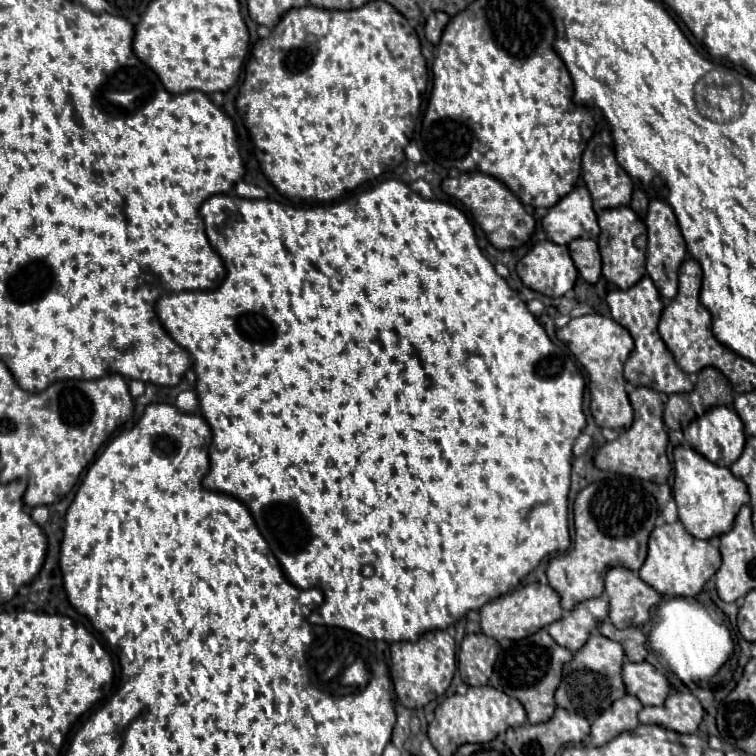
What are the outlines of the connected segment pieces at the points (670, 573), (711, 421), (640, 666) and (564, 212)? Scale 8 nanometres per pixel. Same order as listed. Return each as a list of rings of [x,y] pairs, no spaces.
[[[674,521],[654,527],[648,539],[648,557],[640,567],[640,579],[662,595],[696,597],[702,591],[704,583],[718,571],[718,567],[720,551],[708,541],[694,539],[684,531],[684,525],[680,521]]]
[[[712,407],[684,429],[685,440],[708,461],[730,467],[746,443],[744,425],[730,407]]]
[[[626,661],[622,665],[622,679],[626,685],[626,691],[630,695],[636,695],[642,705],[660,705],[670,693],[670,685],[662,673],[654,669],[648,661],[642,663],[630,663]]]
[[[574,187],[560,203],[550,207],[542,219],[550,241],[568,245],[572,239],[598,239],[600,227],[592,209],[592,197],[586,187]]]

